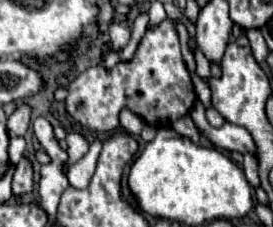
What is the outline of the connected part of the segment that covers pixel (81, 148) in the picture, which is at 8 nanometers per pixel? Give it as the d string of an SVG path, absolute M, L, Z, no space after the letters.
M69 132L67 136L67 152L69 152L69 164L77 162L79 158L83 158L89 150L89 142L83 134L79 132Z

